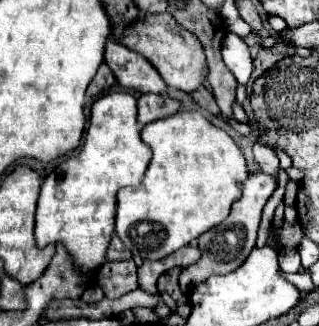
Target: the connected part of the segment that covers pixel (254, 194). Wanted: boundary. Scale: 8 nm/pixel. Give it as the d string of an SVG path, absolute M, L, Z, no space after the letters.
M262 171L248 175L248 179L244 181L242 197L232 203L228 219L224 219L218 227L214 227L198 237L198 249L202 251L202 257L200 257L200 261L196 261L196 265L190 265L192 279L186 279L186 267L182 269L180 279L178 279L184 295L190 293L190 289L194 289L196 285L204 283L210 275L224 275L228 271L238 269L244 263L244 259L256 245L256 231L258 231L258 223L262 217L262 209L264 209L268 197L274 193L274 189L276 189L276 183L270 175L266 175Z

